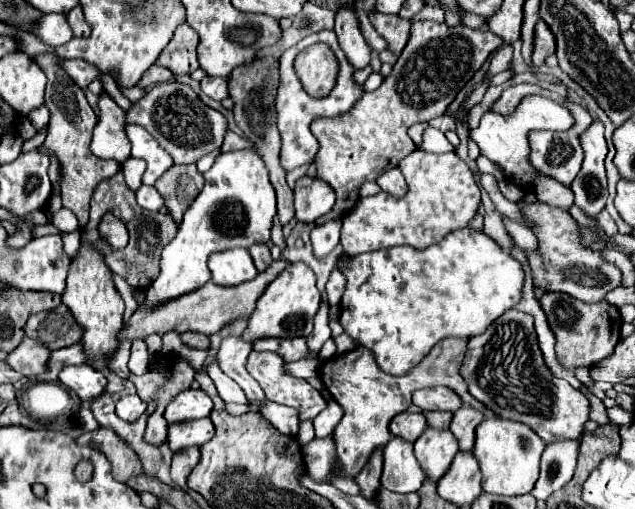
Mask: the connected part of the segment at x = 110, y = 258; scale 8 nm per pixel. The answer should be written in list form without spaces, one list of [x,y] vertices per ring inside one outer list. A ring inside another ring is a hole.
[[[117,173],[111,179],[105,179],[105,181],[101,181],[97,185],[97,189],[95,189],[95,193],[91,197],[91,219],[89,219],[87,227],[81,231],[81,239],[83,239],[83,243],[89,243],[93,249],[97,249],[103,255],[107,267],[113,273],[121,275],[131,287],[145,289],[149,283],[153,283],[153,277],[157,277],[161,251],[175,237],[175,233],[177,233],[177,223],[171,217],[171,213],[169,211],[153,211],[153,213],[149,213],[147,209],[141,209],[137,205],[137,201],[135,201],[135,193],[125,185],[123,173]],[[107,211],[115,213],[127,225],[127,229],[129,229],[129,245],[127,245],[127,249],[113,251],[111,247],[101,245],[97,225],[99,225],[99,219]]]

